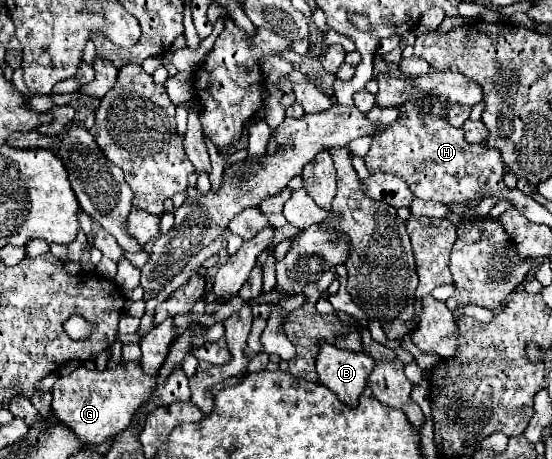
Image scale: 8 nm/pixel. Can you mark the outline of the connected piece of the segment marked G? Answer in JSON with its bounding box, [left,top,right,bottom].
[53,361,153,443]

